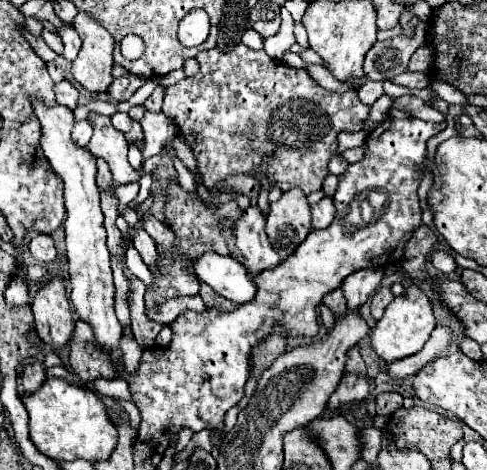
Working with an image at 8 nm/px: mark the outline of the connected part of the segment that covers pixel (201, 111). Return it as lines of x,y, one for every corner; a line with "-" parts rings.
236,45
230,53
222,53
222,51
218,51
218,49
208,49
208,51
202,51
198,57
198,63
200,63
200,71
194,75
194,77
186,77
186,79
182,79
182,81
178,81
176,85
170,85
170,87
166,87
166,97
164,97
164,103
162,103
162,113
166,113
168,117
172,117
172,121
176,123
176,127
178,127
178,135
186,141
186,145
192,149
192,155
196,157
196,161
198,161
198,169
200,169
200,175
202,175
202,179
204,179
204,187
208,189
208,191
212,191
212,189
222,189
222,187
218,187
222,181
226,181
230,175
252,175
252,177
256,177
254,173
252,173
252,167
256,167
258,171
262,171
264,175
266,175
266,179
268,179
268,183
270,183
270,189
272,187
278,187
280,191
288,191
288,189
292,189
292,187
300,187
306,195
308,193
314,193
314,191
318,191
318,189
322,189
322,181
326,179
326,175
328,175
328,161
330,161
330,157
336,153
336,147
338,147
338,133
340,131
348,131
348,133
356,133
356,131
360,131
362,129
362,125
364,125
364,119
368,117
368,111
370,111
370,107
368,105
364,105
360,99
358,99
358,93
354,91
354,89
348,89
348,91
344,91
344,93
334,93
334,91
328,91
328,89
322,89
314,79
310,79
310,75
304,71
304,69
294,69
294,67
288,67
286,63
282,63
280,59
272,59
272,57
268,57
264,51
254,51
254,49
250,49
250,47
246,47
246,45

